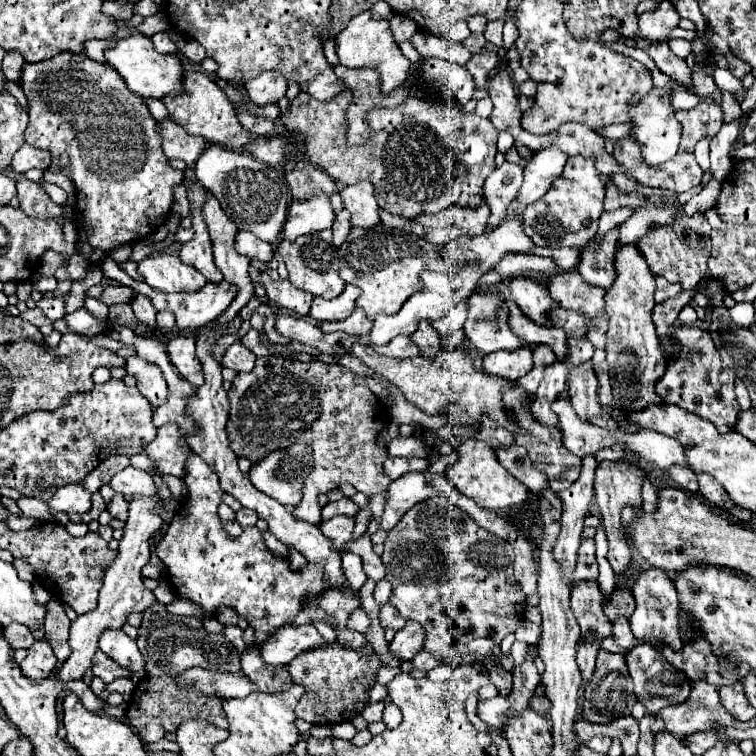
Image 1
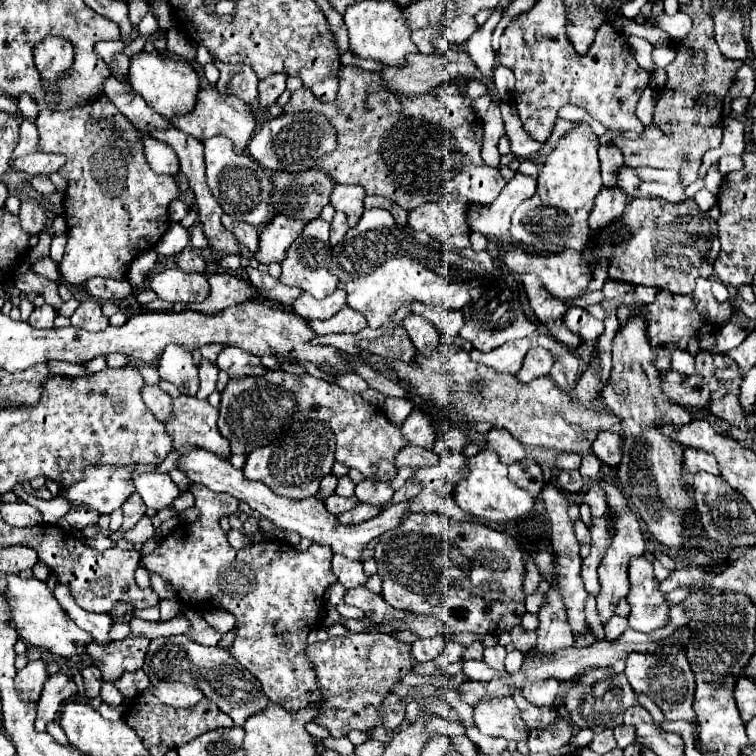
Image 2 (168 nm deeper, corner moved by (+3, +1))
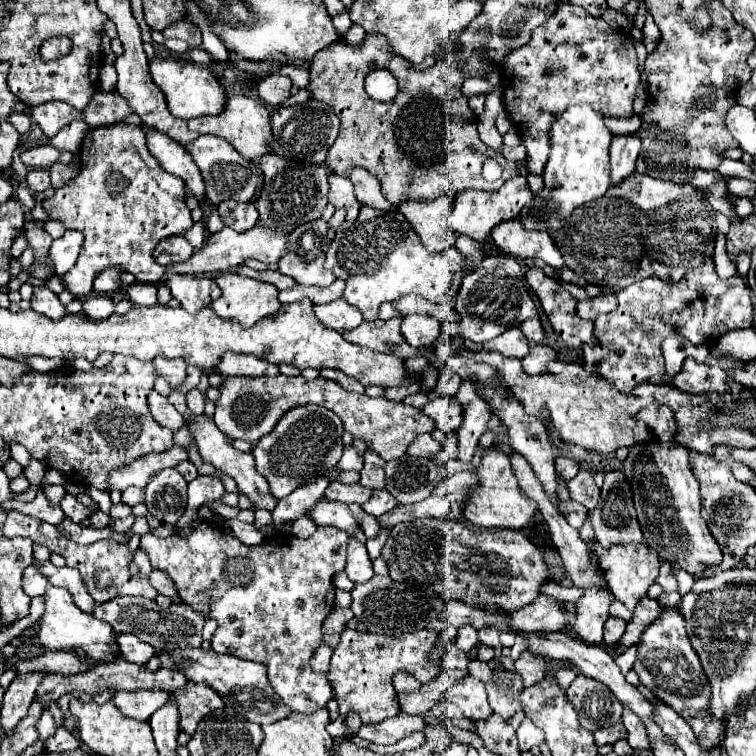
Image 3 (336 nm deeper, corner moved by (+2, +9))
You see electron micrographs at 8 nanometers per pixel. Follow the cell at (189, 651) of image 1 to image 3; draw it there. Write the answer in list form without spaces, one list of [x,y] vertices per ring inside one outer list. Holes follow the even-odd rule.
[[[175,648],[175,650],[163,650],[159,654],[161,666],[163,668],[175,668],[179,672],[183,672],[187,676],[187,680],[193,682],[203,682],[211,688],[215,688],[219,692],[219,696],[223,698],[225,706],[239,710],[249,722],[255,724],[269,724],[269,722],[277,722],[279,718],[287,718],[293,710],[289,710],[281,698],[275,694],[275,690],[269,686],[267,680],[267,670],[263,664],[259,662],[251,662],[251,660],[241,660],[237,656],[231,654],[217,654],[213,650],[205,652],[201,648]]]

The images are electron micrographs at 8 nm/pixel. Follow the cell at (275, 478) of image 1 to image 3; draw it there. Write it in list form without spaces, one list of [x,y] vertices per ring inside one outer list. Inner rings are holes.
[[[305,404],[289,410],[273,428],[271,434],[263,436],[255,448],[255,468],[261,472],[271,488],[271,494],[275,498],[289,496],[295,488],[305,486],[309,482],[315,482],[319,476],[323,476],[329,468],[333,468],[341,460],[343,452],[343,424],[341,418],[317,404]]]

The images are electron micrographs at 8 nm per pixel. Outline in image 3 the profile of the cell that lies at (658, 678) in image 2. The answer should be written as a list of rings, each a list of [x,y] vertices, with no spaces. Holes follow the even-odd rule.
[[[665,608],[661,616],[647,626],[633,670],[637,672],[643,686],[647,686],[659,700],[669,704],[679,716],[687,720],[703,752],[721,746],[721,736],[725,734],[727,720],[719,720],[709,714],[709,680],[705,678],[705,670],[697,658],[697,652],[689,644],[685,620],[681,618],[679,608]]]

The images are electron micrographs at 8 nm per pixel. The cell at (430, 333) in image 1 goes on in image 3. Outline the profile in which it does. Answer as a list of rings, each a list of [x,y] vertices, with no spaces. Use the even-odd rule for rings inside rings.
[[[411,314],[403,318],[401,334],[409,342],[409,346],[425,348],[425,346],[431,346],[439,338],[441,324],[427,314]]]

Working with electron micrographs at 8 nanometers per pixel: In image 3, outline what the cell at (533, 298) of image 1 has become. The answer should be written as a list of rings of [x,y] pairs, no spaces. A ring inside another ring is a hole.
[[[529,268],[525,272],[525,278],[539,298],[541,308],[545,310],[555,334],[567,346],[579,348],[581,344],[595,342],[595,324],[589,322],[589,328],[585,328],[585,320],[577,316],[577,300],[555,278],[549,278],[541,268]]]

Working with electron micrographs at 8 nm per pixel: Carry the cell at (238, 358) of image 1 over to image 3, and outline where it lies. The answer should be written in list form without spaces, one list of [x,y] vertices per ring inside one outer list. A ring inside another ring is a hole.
[[[227,352],[221,358],[217,370],[225,378],[227,376],[277,376],[279,374],[277,364],[263,362],[261,358],[255,358],[249,354],[233,354],[233,352]]]

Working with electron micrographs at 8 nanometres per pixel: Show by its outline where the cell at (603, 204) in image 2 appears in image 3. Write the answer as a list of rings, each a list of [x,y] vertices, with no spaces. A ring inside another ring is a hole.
[[[633,134],[613,136],[611,140],[611,184],[619,184],[623,178],[635,172],[641,140]]]

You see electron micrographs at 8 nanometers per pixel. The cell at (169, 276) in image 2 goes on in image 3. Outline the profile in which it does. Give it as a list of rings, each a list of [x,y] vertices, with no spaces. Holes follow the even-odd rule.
[[[173,274],[165,282],[169,286],[173,298],[181,302],[181,308],[189,314],[195,314],[201,308],[207,308],[213,300],[221,296],[219,286],[209,276],[179,276]]]

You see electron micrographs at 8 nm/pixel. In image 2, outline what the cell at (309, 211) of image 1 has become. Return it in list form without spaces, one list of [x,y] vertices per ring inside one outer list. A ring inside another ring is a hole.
[[[278,214],[270,224],[266,224],[262,228],[262,234],[260,234],[260,250],[256,254],[250,254],[244,246],[240,246],[242,248],[242,254],[246,258],[256,258],[262,264],[280,262],[284,258],[286,248],[302,234],[302,230],[304,230],[306,224],[308,222],[304,222],[304,220]]]

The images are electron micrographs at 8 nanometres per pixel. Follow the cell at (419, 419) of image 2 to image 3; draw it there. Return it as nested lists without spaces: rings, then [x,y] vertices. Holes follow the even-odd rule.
[[[435,398],[421,408],[429,418],[437,422],[437,428],[443,432],[457,430],[463,422],[461,404],[455,398]]]

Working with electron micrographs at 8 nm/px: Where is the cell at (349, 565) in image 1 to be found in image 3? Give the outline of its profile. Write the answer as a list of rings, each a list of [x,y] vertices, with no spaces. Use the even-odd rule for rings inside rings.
[[[351,538],[349,546],[347,546],[345,572],[353,582],[367,582],[369,578],[373,578],[373,566],[371,566],[371,558],[367,554],[367,548],[363,542],[359,542],[355,538]]]

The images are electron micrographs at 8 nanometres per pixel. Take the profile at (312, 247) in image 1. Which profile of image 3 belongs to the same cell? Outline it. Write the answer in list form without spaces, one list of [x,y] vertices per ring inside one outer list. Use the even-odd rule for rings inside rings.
[[[319,218],[301,224],[289,234],[289,250],[279,258],[279,272],[291,276],[297,284],[329,286],[335,280],[335,274],[323,266],[327,246],[325,220]]]

